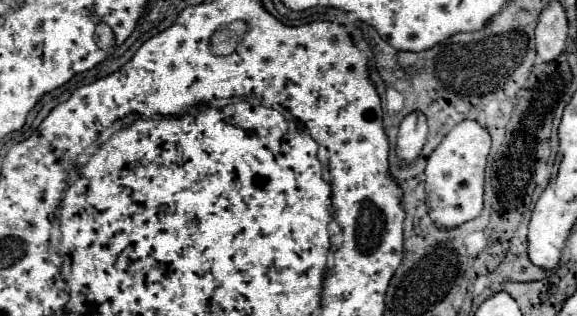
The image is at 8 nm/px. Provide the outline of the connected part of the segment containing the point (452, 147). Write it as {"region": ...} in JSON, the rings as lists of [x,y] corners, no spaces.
{"region":[[[461,121],[429,155],[425,167],[425,193],[429,217],[439,229],[455,229],[479,217],[483,209],[485,163],[489,147],[491,137],[483,127],[479,127],[477,121]]]}

